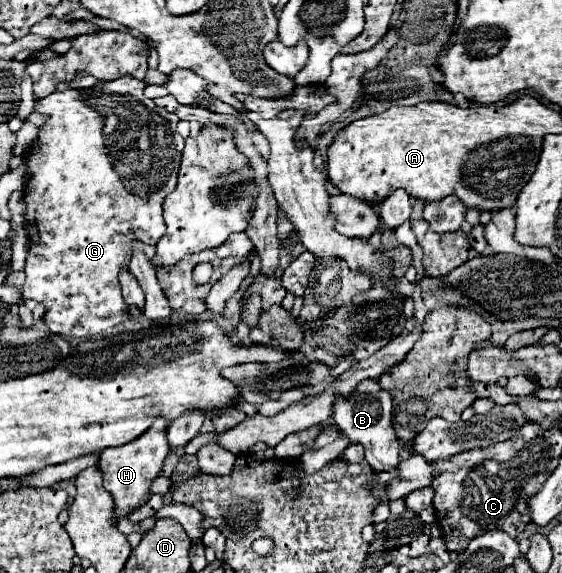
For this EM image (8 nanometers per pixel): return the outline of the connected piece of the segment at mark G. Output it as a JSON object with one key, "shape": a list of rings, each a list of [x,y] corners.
{"shape":[[[78,77],[72,83],[58,85],[58,89],[52,95],[38,99],[36,111],[46,113],[50,119],[44,127],[40,127],[38,141],[32,145],[30,155],[26,157],[30,177],[28,177],[28,185],[24,189],[24,199],[26,199],[26,229],[30,235],[30,249],[28,249],[28,259],[26,259],[26,267],[24,267],[24,273],[26,273],[24,297],[34,299],[36,303],[42,303],[46,307],[44,323],[48,325],[48,329],[52,333],[62,335],[62,337],[94,337],[94,335],[100,335],[106,329],[122,323],[128,317],[128,305],[122,299],[118,275],[122,269],[128,271],[128,265],[132,259],[132,241],[156,245],[156,241],[164,233],[162,201],[176,187],[180,157],[184,151],[184,139],[176,131],[178,115],[158,107],[152,99],[148,99],[144,95],[144,83],[140,79],[134,79],[134,77],[122,77],[116,81],[108,81],[108,83],[92,79],[92,77]]]}

